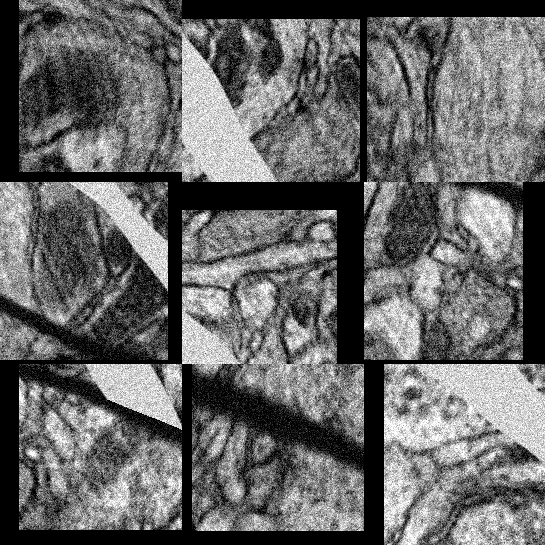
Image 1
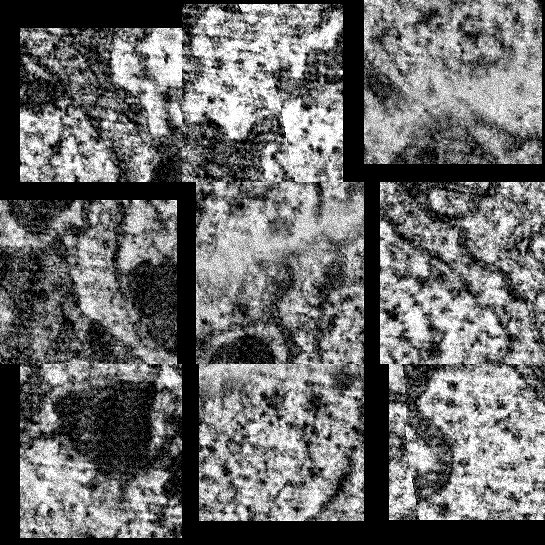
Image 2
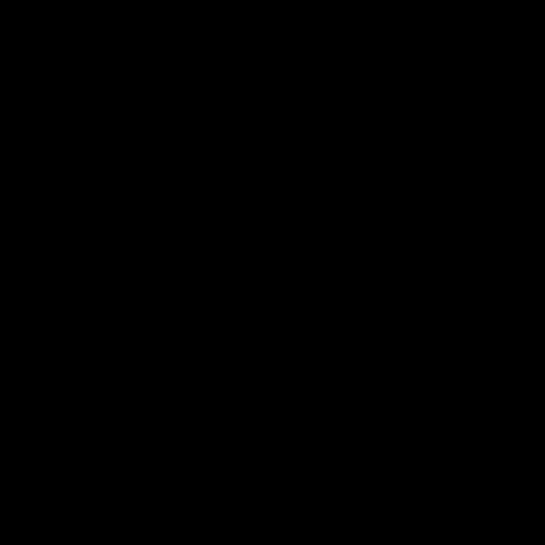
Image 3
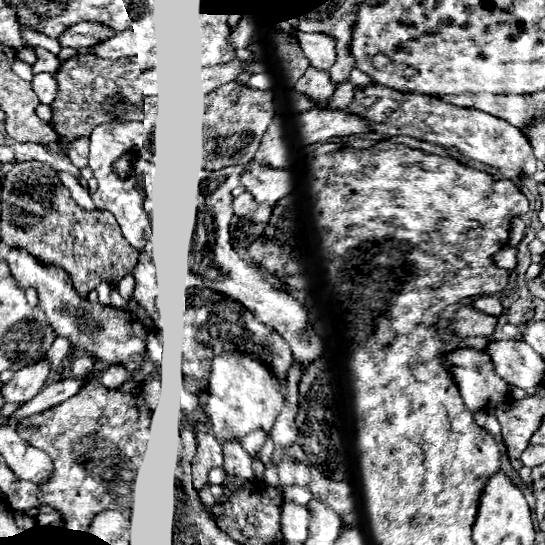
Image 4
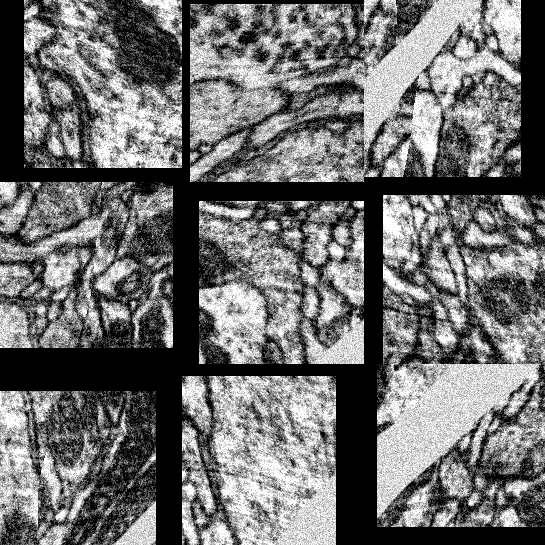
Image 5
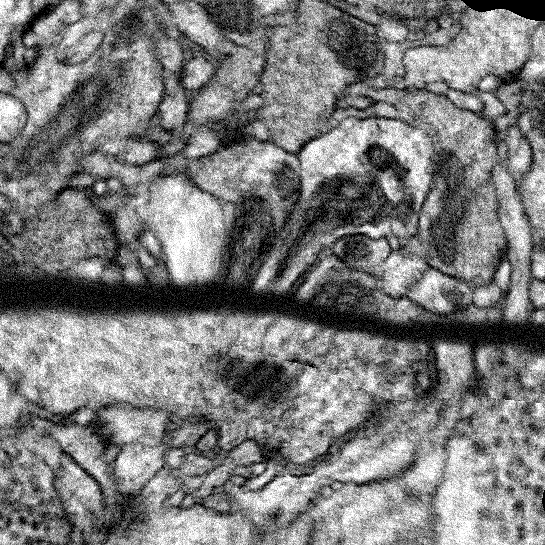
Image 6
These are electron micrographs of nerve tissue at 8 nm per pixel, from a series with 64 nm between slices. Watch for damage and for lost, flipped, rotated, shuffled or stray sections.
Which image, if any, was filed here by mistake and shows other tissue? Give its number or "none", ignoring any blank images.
2

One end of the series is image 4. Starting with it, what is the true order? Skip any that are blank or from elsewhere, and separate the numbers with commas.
4, 6, 1, 5

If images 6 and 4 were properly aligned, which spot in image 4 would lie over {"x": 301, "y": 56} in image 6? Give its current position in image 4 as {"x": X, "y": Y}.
{"x": 58, "y": 246}

